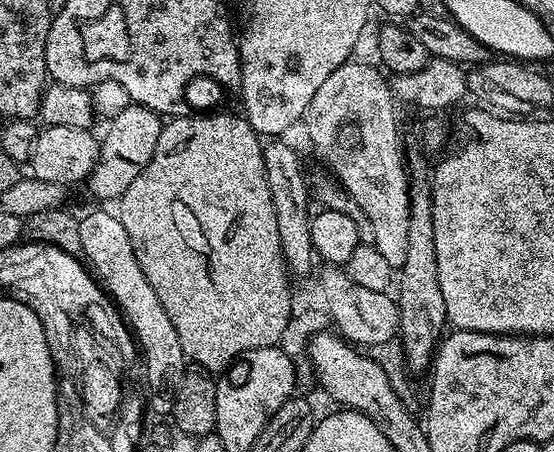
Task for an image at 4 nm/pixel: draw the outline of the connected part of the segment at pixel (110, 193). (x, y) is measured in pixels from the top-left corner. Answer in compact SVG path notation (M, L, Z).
M143 102L128 104L121 114L110 117L107 133L102 133L99 145L99 161L95 163L95 171L89 177L91 192L99 200L118 201L119 197L129 190L129 182L145 170L149 158L153 158L153 150L157 150L157 138L161 138L164 121L159 113L147 107Z

